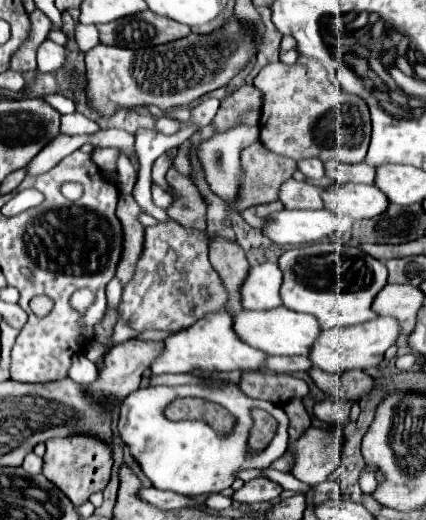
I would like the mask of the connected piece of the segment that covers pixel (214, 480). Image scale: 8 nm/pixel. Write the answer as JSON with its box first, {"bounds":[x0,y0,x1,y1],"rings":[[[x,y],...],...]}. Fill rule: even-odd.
{"bounds":[118,384,288,496],"rings":[[[204,384],[176,386],[176,388],[170,388],[170,386],[138,388],[136,392],[128,394],[122,400],[118,432],[120,432],[122,440],[130,446],[132,456],[140,462],[142,472],[148,476],[148,480],[156,488],[172,490],[172,492],[184,494],[184,496],[218,494],[232,486],[232,482],[236,480],[236,472],[268,468],[274,460],[278,460],[286,452],[286,446],[288,446],[288,418],[286,418],[282,406],[276,406],[266,400],[252,400],[234,384],[230,384],[226,388],[208,388]],[[176,396],[182,396],[182,398],[196,396],[196,398],[204,398],[204,400],[224,406],[236,418],[232,432],[224,438],[204,420],[180,420],[180,422],[166,420],[162,410]],[[250,408],[262,408],[262,410],[270,412],[278,422],[276,434],[270,440],[268,448],[256,458],[246,456],[246,438],[248,438],[248,430],[252,426]]]}

